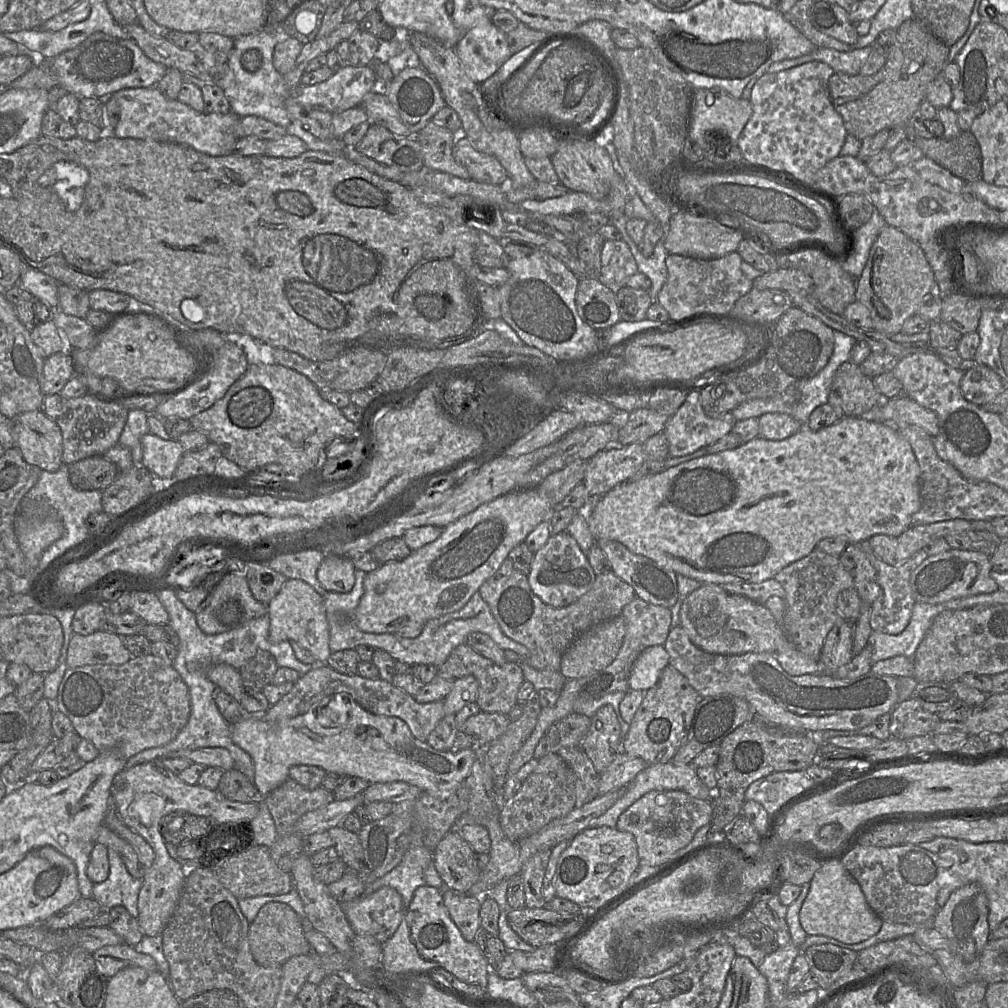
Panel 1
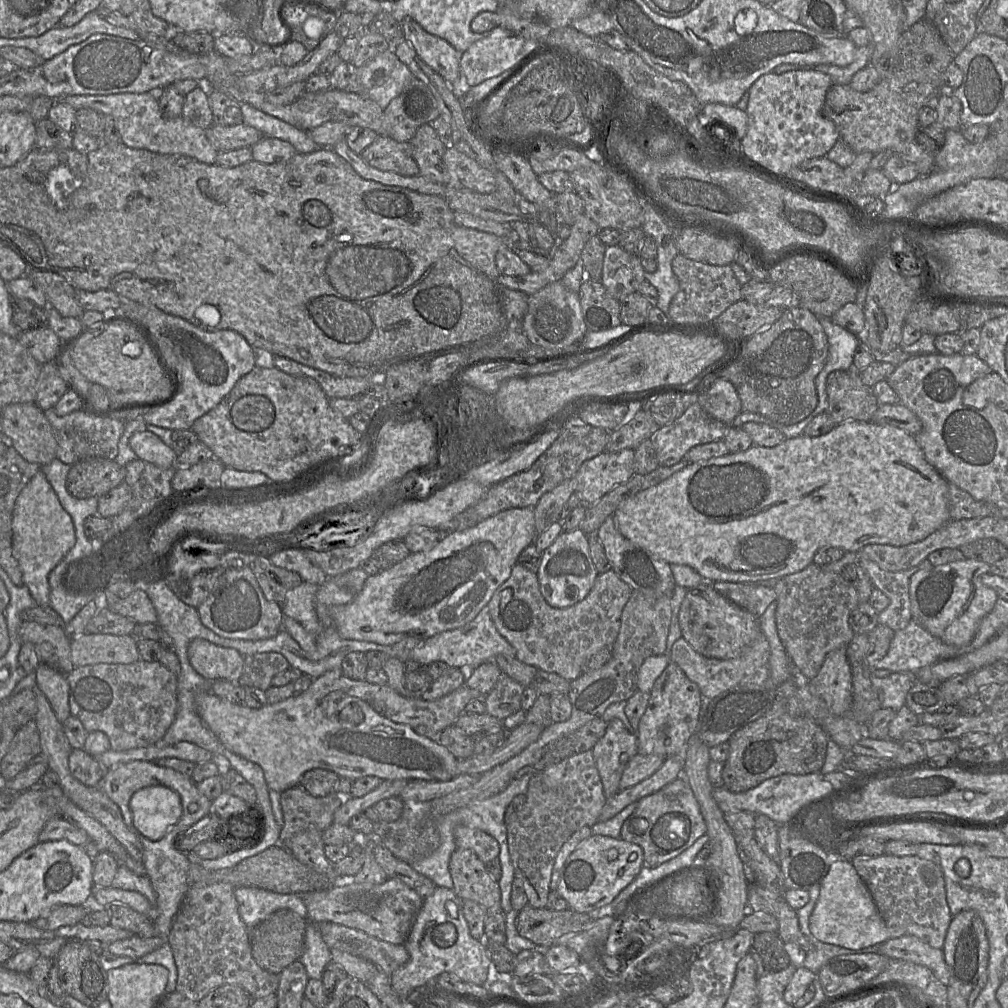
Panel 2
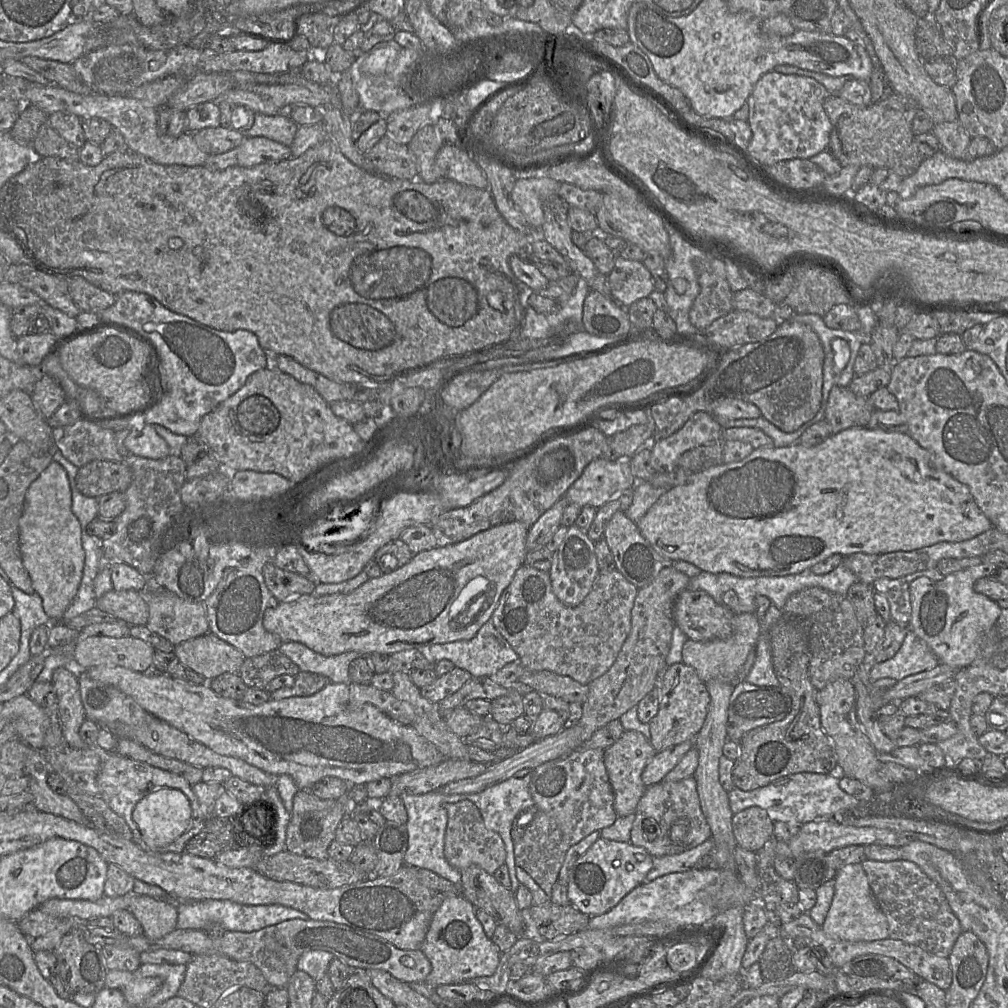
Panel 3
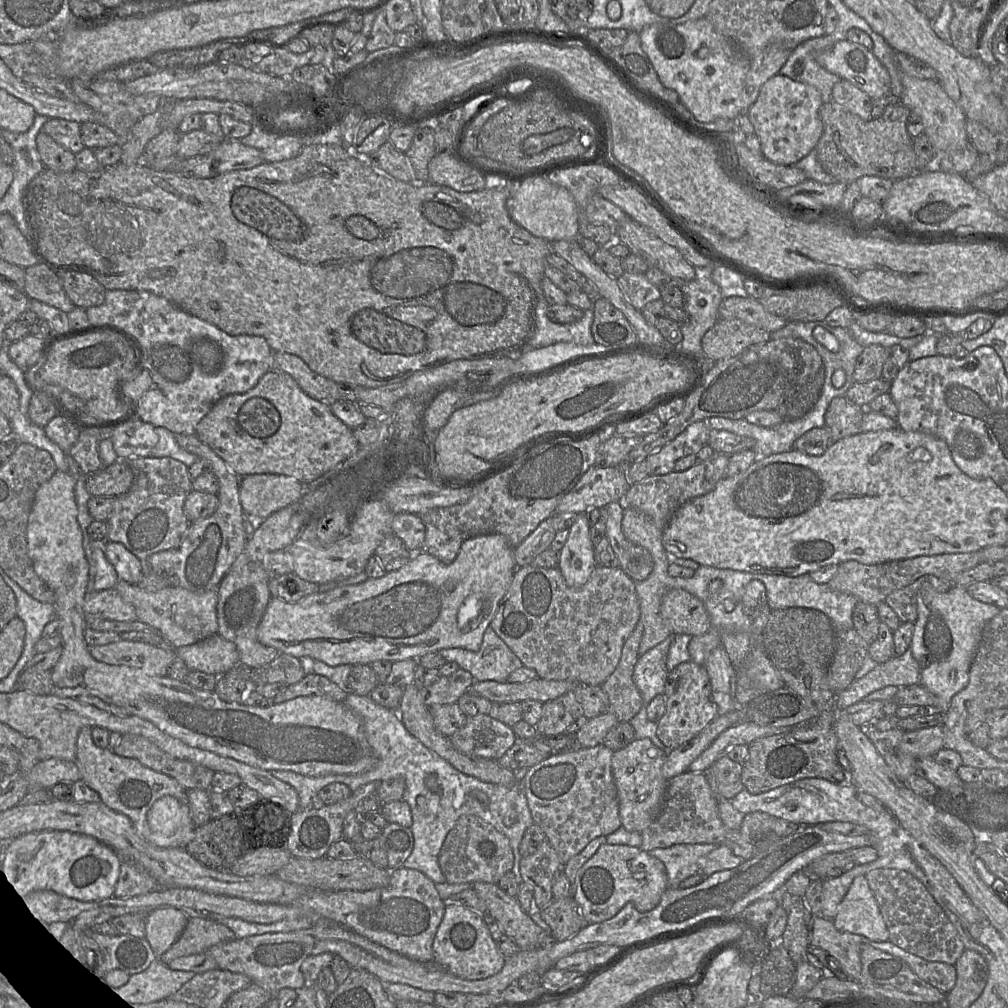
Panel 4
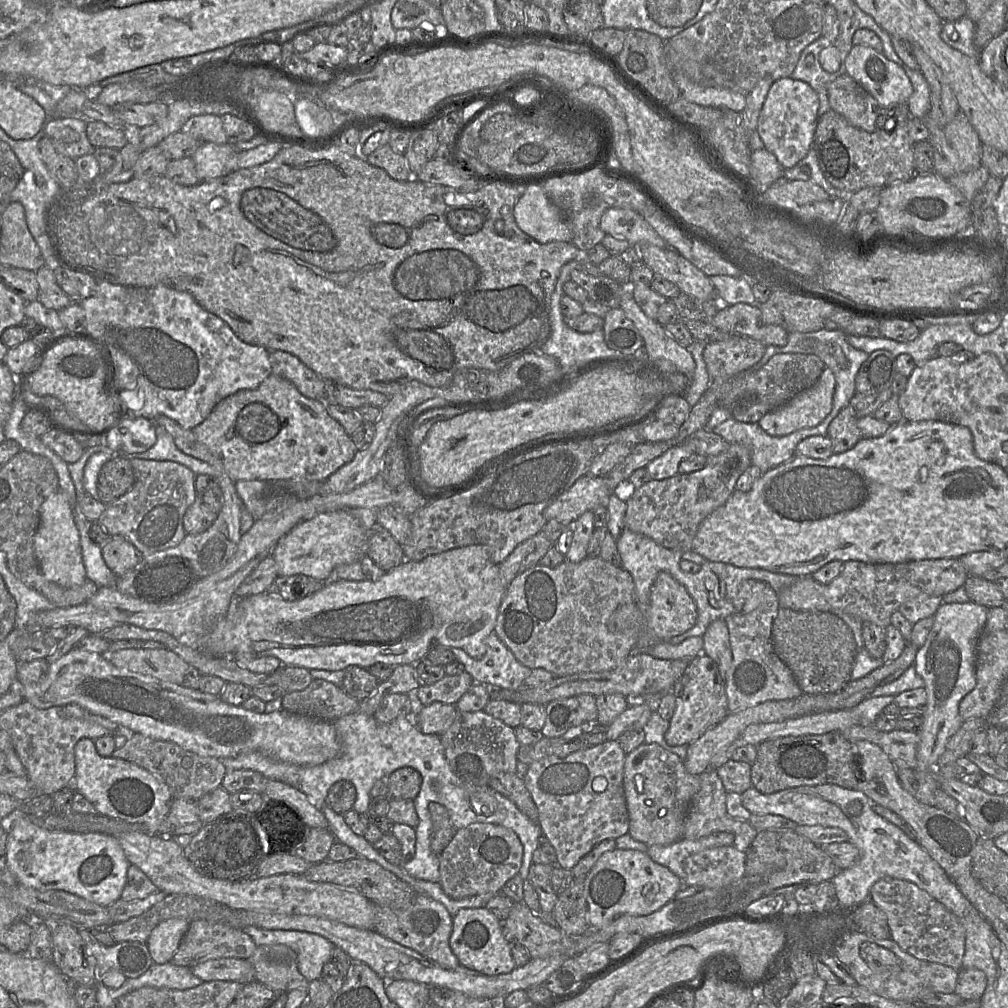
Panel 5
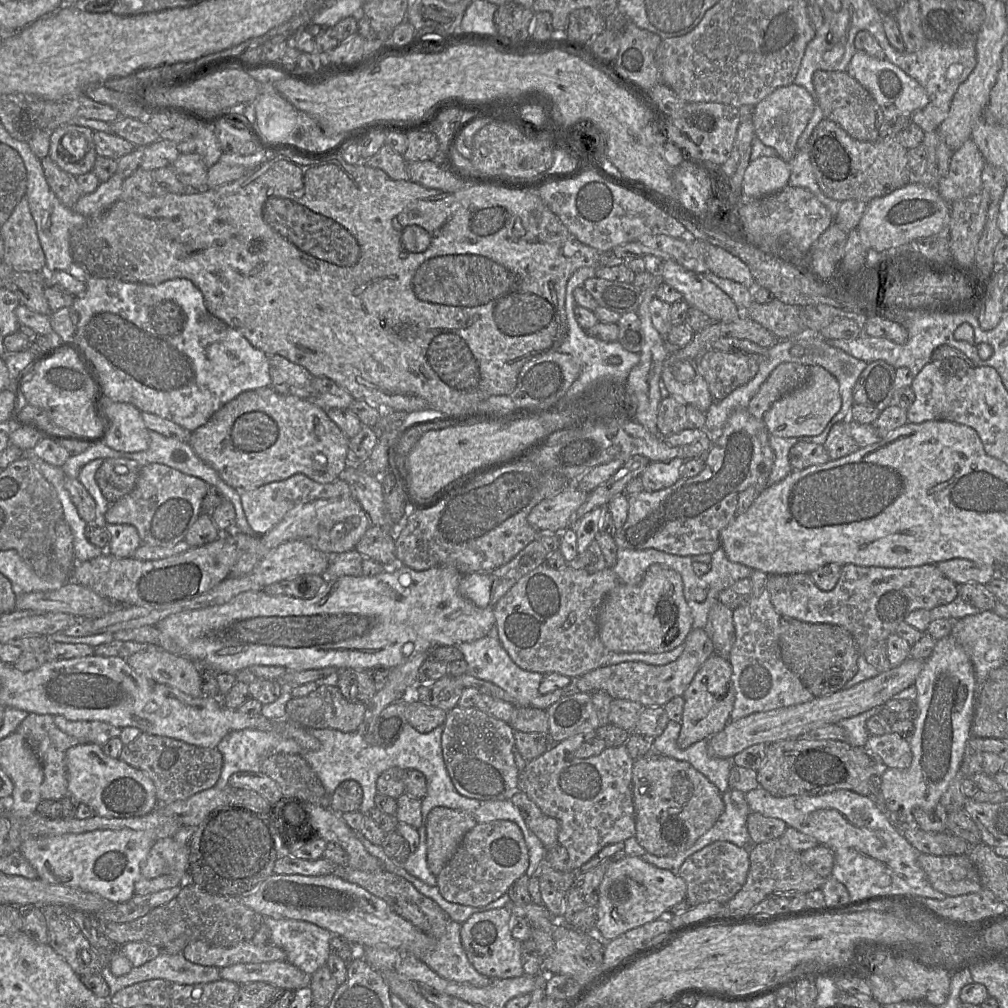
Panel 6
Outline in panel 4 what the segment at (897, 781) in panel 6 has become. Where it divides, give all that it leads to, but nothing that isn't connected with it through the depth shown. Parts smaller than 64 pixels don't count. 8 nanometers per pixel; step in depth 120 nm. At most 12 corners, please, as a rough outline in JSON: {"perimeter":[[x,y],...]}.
{"perimeter":[[961,585],[918,591],[911,649],[946,713],[999,611]]}

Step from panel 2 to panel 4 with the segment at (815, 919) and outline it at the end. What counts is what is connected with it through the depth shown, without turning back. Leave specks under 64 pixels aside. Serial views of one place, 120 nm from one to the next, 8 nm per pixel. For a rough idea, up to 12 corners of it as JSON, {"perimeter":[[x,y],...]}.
{"perimeter":[[865,876],[837,908],[836,929],[876,942],[889,932]]}

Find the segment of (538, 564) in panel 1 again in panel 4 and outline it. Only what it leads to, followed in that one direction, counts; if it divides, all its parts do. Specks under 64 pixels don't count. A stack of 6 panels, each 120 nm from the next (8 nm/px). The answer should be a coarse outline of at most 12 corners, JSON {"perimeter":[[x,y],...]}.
{"perimeter":[[585,513],[569,528],[558,568],[581,587],[595,566]]}

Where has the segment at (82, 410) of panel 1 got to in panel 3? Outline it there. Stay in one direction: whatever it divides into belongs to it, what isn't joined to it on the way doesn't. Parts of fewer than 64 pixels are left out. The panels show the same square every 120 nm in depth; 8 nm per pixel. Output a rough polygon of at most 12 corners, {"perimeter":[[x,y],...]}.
{"perimeter":[[79,418],[47,420],[53,445],[76,467],[123,462],[115,432]]}

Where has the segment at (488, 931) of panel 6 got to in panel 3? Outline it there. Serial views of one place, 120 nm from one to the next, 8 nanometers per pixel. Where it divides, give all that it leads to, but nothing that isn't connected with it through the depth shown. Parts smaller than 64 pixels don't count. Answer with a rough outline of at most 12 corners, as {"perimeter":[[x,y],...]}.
{"perimeter":[[446,897],[421,947],[429,987],[495,973],[473,904]]}

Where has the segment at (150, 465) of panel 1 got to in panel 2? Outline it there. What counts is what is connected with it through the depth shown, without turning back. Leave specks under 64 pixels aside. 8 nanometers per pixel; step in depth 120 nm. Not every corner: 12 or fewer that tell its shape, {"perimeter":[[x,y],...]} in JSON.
{"perimeter":[[135,432],[129,445],[139,459],[173,467],[178,456],[157,435]]}

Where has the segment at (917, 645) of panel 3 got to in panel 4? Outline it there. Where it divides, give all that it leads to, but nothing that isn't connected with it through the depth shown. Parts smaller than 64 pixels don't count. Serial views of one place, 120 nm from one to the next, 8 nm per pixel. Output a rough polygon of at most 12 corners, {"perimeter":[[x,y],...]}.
{"perimeter":[[910,646],[836,693],[843,710],[886,686],[921,682]]}

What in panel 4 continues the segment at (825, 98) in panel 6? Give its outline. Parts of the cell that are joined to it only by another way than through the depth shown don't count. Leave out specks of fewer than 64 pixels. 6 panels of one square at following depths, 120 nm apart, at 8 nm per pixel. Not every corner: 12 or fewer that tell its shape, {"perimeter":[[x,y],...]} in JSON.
{"perimeter":[[848,80],[833,86],[832,101],[865,121],[873,99]]}

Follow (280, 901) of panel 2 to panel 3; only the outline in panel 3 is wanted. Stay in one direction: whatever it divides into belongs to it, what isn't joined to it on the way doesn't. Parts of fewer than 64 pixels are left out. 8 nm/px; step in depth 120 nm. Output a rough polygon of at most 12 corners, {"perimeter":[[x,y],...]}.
{"perimeter":[[229,900],[178,901],[177,928],[253,932],[299,910]]}

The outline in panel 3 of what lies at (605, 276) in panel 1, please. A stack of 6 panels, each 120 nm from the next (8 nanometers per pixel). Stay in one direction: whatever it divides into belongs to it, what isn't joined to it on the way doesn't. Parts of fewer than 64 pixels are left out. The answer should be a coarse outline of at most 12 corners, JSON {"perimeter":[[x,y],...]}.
{"perimeter":[[619,255],[607,277],[624,308],[648,297],[653,276]]}

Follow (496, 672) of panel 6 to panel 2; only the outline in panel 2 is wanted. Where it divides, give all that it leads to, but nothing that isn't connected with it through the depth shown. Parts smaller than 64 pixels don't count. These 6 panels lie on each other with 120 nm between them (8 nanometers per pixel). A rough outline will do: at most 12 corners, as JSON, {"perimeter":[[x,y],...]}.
{"perimeter":[[487,606],[465,626],[425,639],[408,654],[469,671],[516,656]]}

